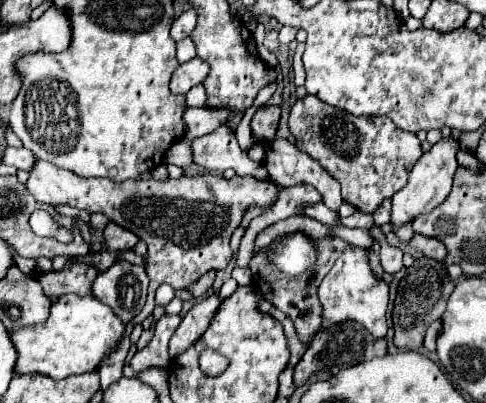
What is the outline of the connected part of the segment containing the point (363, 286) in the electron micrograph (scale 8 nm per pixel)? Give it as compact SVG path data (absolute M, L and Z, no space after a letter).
M353 246L341 254L341 258L335 262L319 286L319 300L323 304L323 330L329 328L329 324L339 324L341 320L361 320L361 324L371 330L375 338L383 338L387 334L385 310L389 288L371 272L367 250Z

